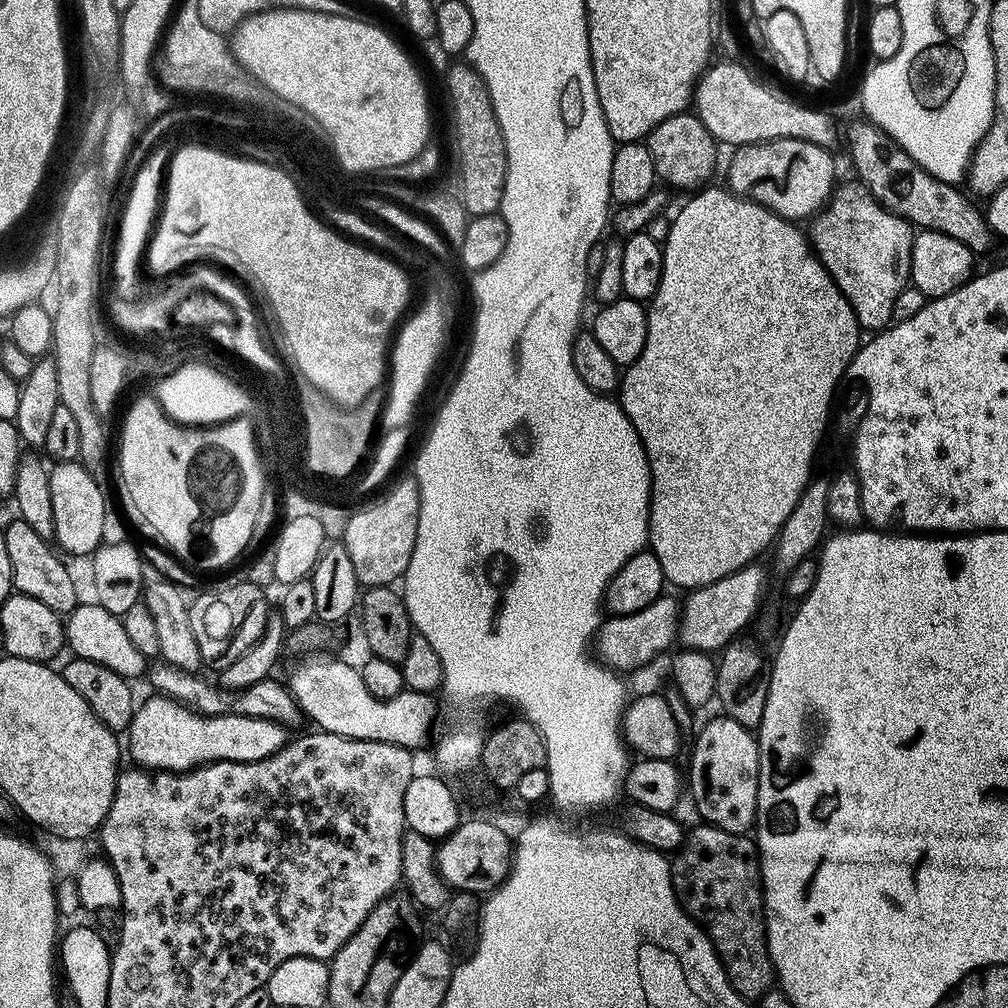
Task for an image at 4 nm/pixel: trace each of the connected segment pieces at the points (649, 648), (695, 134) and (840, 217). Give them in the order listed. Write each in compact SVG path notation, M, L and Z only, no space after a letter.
M661 594L654 602L642 606L634 614L625 616L609 615L596 630L594 652L607 667L617 673L632 672L644 668L651 660L656 660L668 647L678 640L681 605L669 594Z
M685 110L658 122L658 126L654 126L654 130L647 136L646 145L654 160L657 181L665 180L672 188L692 188L691 190L699 189L711 181L708 179L716 168L718 141L691 111Z
M843 184L811 221L812 251L850 302L861 329L883 330L893 323L894 298L910 284L914 228L884 208L863 184Z

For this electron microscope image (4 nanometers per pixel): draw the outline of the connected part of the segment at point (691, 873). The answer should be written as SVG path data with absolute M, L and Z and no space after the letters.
M712 824L697 825L687 829L680 851L670 860L676 897L712 941L732 989L746 1002L759 1001L773 987L774 973L772 959L768 957L768 940L764 937L764 888L760 885L760 854L756 851L756 841L751 835L730 834Z

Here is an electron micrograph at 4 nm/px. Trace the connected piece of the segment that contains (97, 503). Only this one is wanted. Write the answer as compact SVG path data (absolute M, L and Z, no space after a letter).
M74 460L53 463L48 476L55 543L72 556L91 557L105 539L104 519L110 510L109 505L104 505L101 481L91 476L83 464Z

